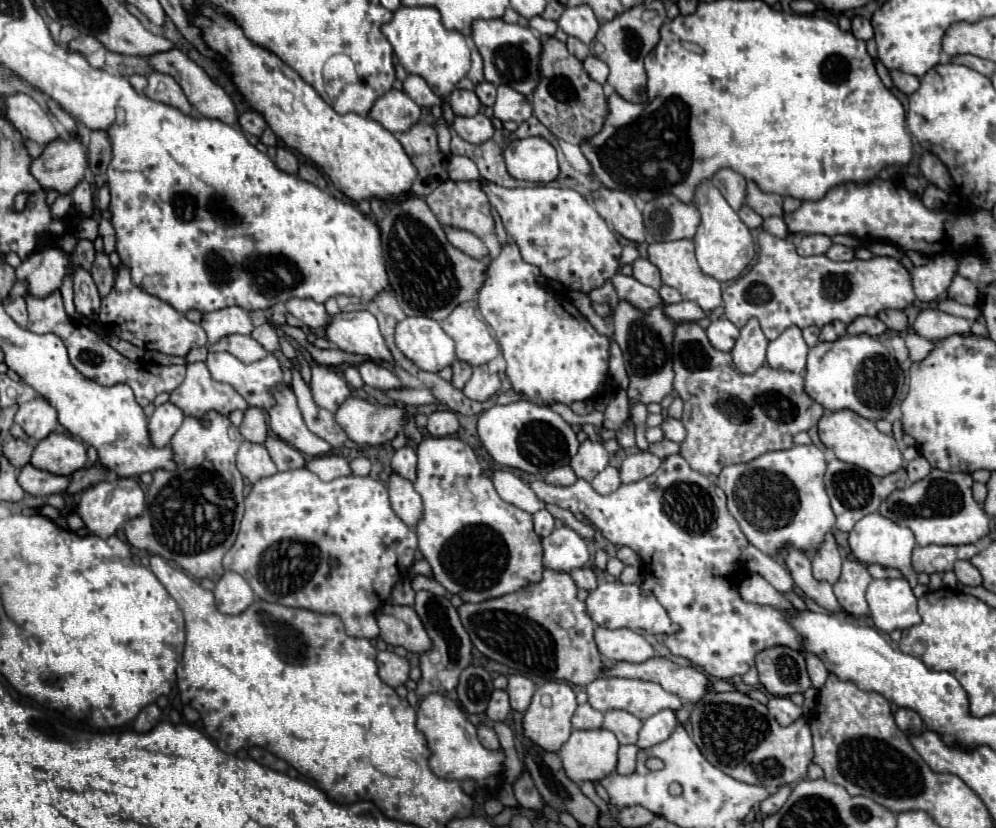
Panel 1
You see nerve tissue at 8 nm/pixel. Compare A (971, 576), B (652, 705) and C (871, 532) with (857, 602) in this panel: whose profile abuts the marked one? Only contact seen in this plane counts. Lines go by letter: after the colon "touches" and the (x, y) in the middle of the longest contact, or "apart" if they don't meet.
A: apart
B: apart
C: touches (857, 559)

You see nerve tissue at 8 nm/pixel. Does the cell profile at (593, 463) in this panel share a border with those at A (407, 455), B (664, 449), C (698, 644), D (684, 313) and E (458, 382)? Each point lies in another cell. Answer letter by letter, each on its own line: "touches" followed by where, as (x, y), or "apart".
A: apart
B: apart
C: touches (585, 480)
D: apart
E: apart

